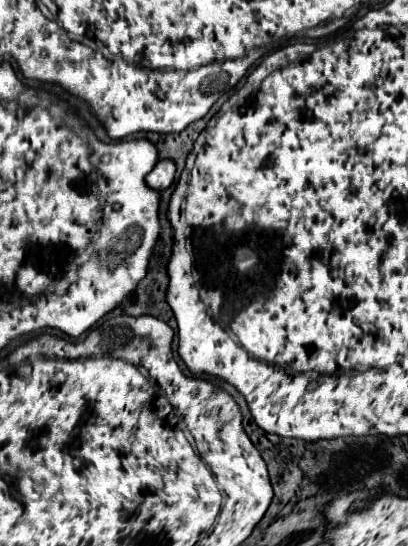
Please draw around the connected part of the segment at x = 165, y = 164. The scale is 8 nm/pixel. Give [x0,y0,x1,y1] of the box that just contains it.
[146,159,176,191]

